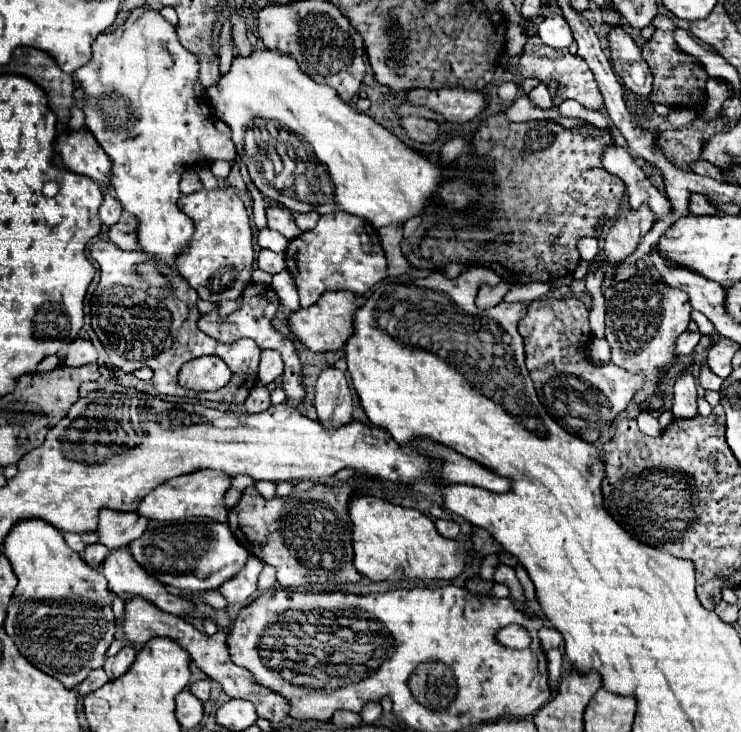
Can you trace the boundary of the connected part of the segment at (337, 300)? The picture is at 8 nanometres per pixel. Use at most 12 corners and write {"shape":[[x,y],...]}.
{"shape":[[330,291],[290,315],[310,351],[338,351],[362,295]]}

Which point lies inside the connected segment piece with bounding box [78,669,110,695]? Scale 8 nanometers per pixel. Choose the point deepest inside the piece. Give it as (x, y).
(97, 678)

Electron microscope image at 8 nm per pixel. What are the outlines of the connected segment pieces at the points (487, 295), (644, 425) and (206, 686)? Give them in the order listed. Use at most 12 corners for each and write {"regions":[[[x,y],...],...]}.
{"regions":[[[508,283],[482,285],[476,297],[478,309],[490,309],[504,299]],[[648,411],[638,415],[638,427],[650,437],[660,437],[662,427]],[[196,681],[188,687],[202,703],[210,699],[210,681]]]}

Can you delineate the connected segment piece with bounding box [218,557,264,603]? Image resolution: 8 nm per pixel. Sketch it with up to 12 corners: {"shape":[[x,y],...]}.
{"shape":[[256,557],[218,591],[230,603],[246,603],[264,563]]}

